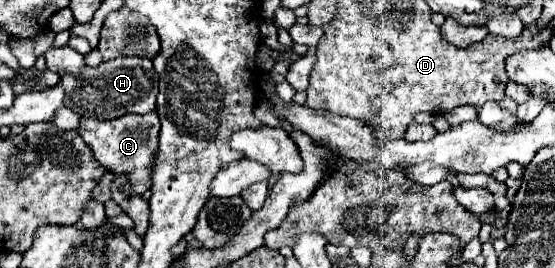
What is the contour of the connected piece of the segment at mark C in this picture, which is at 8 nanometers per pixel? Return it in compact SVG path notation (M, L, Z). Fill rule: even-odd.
M157 112L151 114L127 114L115 120L95 120L83 118L83 126L79 126L79 134L93 150L95 160L105 166L113 174L123 174L135 194L143 194L151 188L151 158L157 152L157 138L159 138L159 118Z

